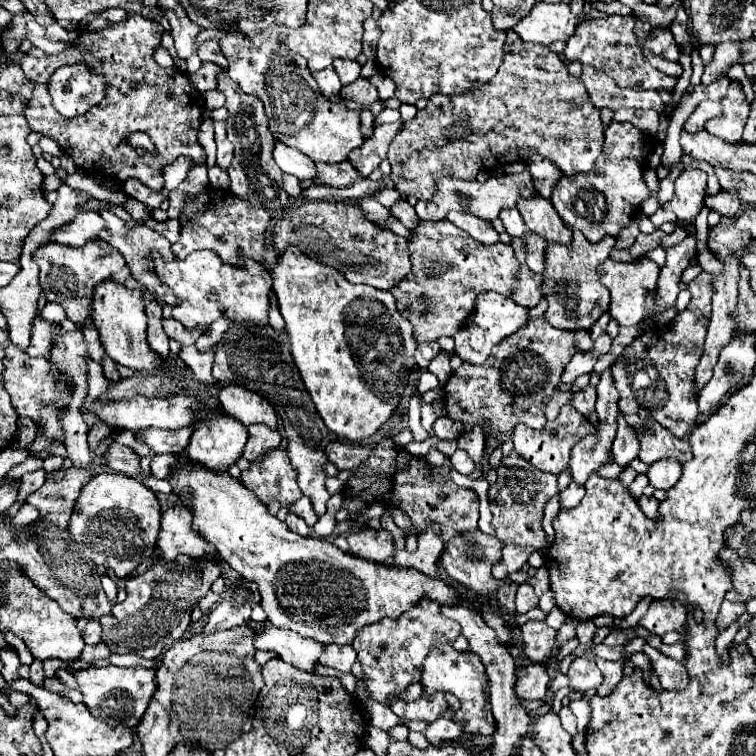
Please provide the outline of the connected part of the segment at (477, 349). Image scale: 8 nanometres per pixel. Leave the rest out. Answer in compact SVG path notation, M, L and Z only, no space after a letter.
M491 291L479 293L473 313L459 333L453 335L455 355L467 363L481 365L489 357L491 347L503 337L507 337L503 333L503 295Z

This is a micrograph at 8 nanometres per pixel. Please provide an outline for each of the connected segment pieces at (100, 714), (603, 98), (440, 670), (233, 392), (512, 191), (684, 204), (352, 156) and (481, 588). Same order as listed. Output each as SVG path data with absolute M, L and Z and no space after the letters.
M89 667L77 671L75 679L79 683L79 689L83 693L85 705L89 707L91 715L111 727L115 725L127 725L135 727L139 723L139 717L143 717L149 699L153 697L157 683L155 683L155 669L145 667Z
M583 65L579 79L585 83L589 99L597 109L607 107L615 111L621 107L637 107L637 109L655 109L657 113L663 113L665 109L665 103L657 91L641 93L634 89L621 89L615 85L611 77L607 77L593 65Z
M449 643L433 645L431 653L423 661L419 683L423 687L425 699L429 699L435 693L453 693L461 701L461 707L455 711L453 721L465 721L463 729L467 733L475 733L475 735L493 733L495 721L491 717L491 705L487 701L487 675L483 673L483 663L471 649L467 649L465 653L459 653Z
M237 383L225 385L219 391L219 403L223 405L223 411L227 415L235 417L243 425L265 423L271 429L277 427L277 413L271 407L271 403L265 397L245 389L243 385Z
M527 171L521 173L503 173L503 175L493 175L485 183L479 183L477 179L473 181L463 181L455 177L439 177L435 181L435 195L427 201L419 201L415 205L417 217L419 219L429 219L429 221L441 221L447 217L449 211L461 211L461 213L471 213L479 219L493 221L497 219L501 209L511 209L515 207L515 201L519 197L537 197L537 191L533 189L531 175Z
M685 169L675 179L675 195L663 207L673 211L679 221L695 219L703 207L707 187L707 173L701 169Z
M397 121L393 125L381 125L381 127L377 127L371 139L367 139L361 147L357 147L357 149L353 149L349 153L347 161L355 167L355 171L361 177L369 177L379 167L379 163L385 159L387 147L389 147L393 135L401 129L401 123L403 121Z
M475 529L475 531L469 531L469 533L459 533L451 541L445 543L445 549L443 549L441 557L439 557L439 567L445 569L451 579L465 585L473 593L493 597L495 591L499 589L499 585L503 585L503 581L499 581L499 579L495 579L491 575L491 567L495 563L499 563L499 561L501 561L499 539L495 535L483 533L481 529Z

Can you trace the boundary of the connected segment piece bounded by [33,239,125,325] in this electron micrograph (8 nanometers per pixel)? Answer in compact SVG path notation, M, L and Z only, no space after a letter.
M93 239L93 241L87 241L83 247L69 247L69 245L61 245L61 243L51 243L51 245L41 245L35 255L33 255L33 261L43 269L41 271L41 279L51 275L53 271L57 271L57 279L55 281L49 281L45 285L45 297L47 301L55 301L59 303L67 317L77 323L77 325L83 325L87 323L89 319L89 311L91 311L91 293L93 293L93 287L99 283L99 281L105 281L105 279L111 279L113 273L121 271L125 267L125 259L123 255L113 249L109 243L101 241L101 239Z

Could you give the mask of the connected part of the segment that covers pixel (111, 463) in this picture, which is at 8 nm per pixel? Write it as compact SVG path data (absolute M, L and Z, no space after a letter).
M113 443L109 447L109 451L105 453L105 461L107 461L107 467L115 473L123 473L123 475L129 475L129 477L143 475L141 467L139 467L141 457L121 443Z

